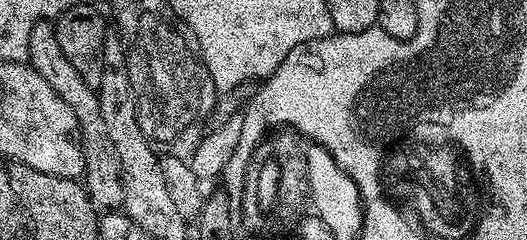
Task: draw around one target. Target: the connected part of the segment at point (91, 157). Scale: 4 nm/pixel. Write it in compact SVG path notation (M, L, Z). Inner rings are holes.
M43 21L37 23L32 29L32 37L28 39L29 64L52 89L72 109L72 113L78 122L77 138L82 145L84 153L84 186L90 200L98 209L118 209L122 206L124 197L124 185L122 184L122 170L120 169L120 157L116 157L116 149L112 145L112 137L108 137L108 128L104 126L104 116L100 113L100 101L98 92L90 87L80 73L72 66L72 61L64 57L64 49L60 49L60 41L54 32L54 23Z

